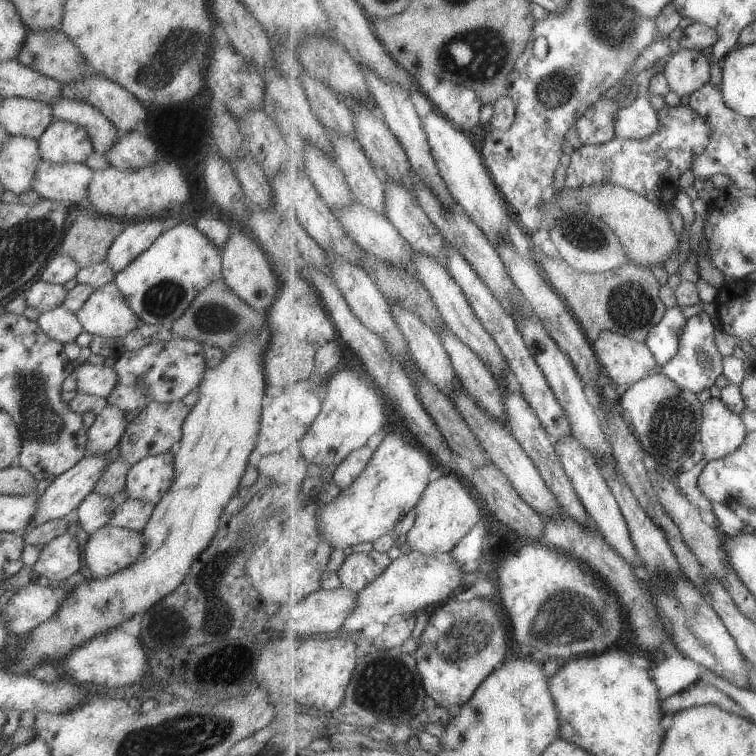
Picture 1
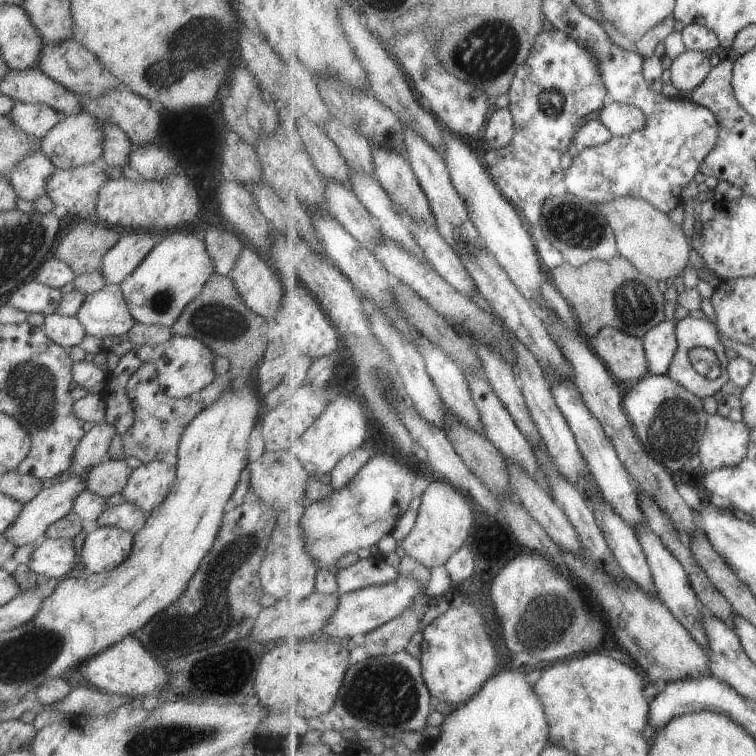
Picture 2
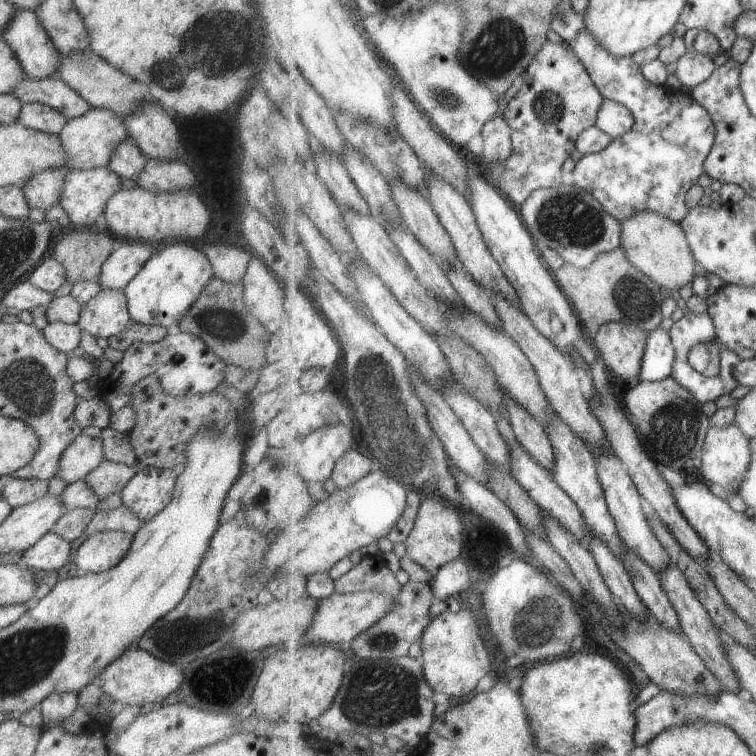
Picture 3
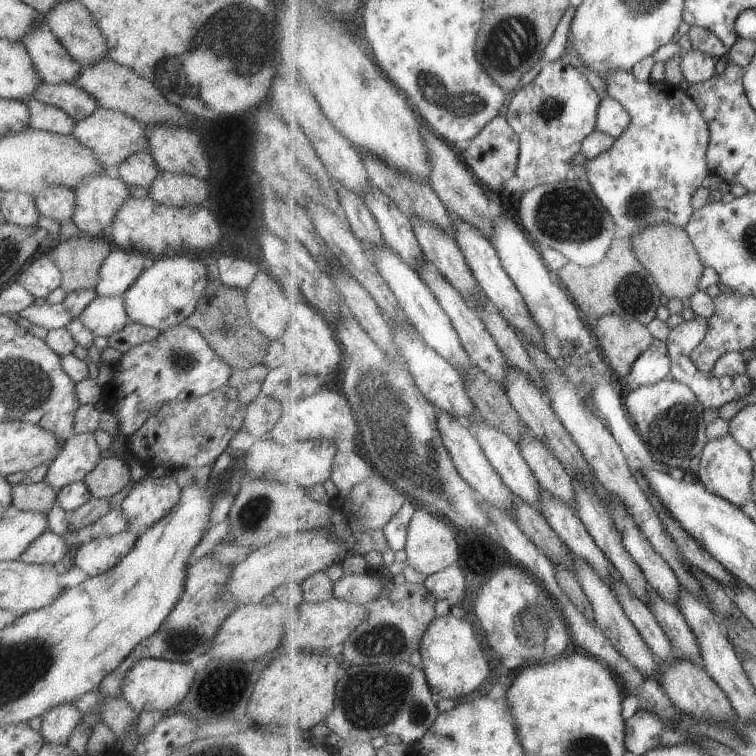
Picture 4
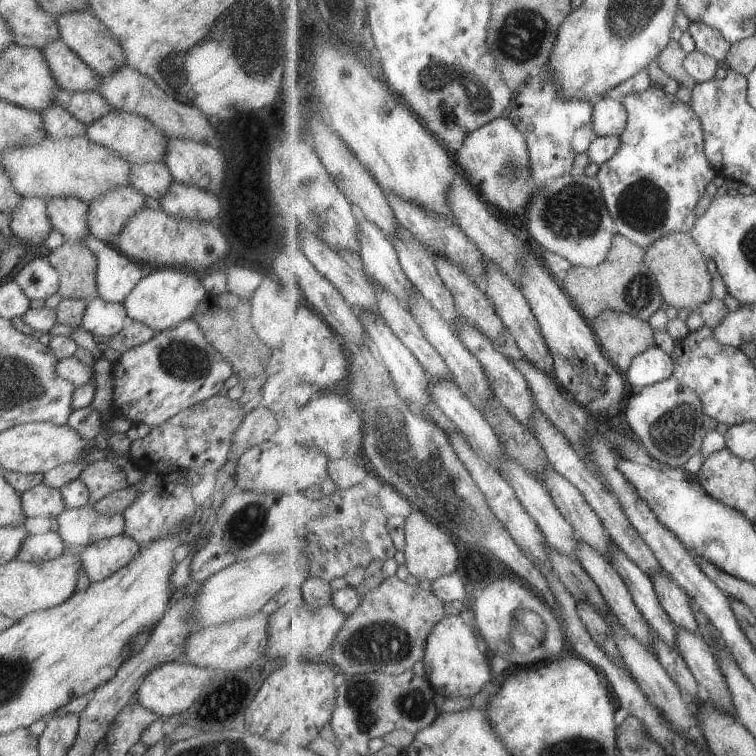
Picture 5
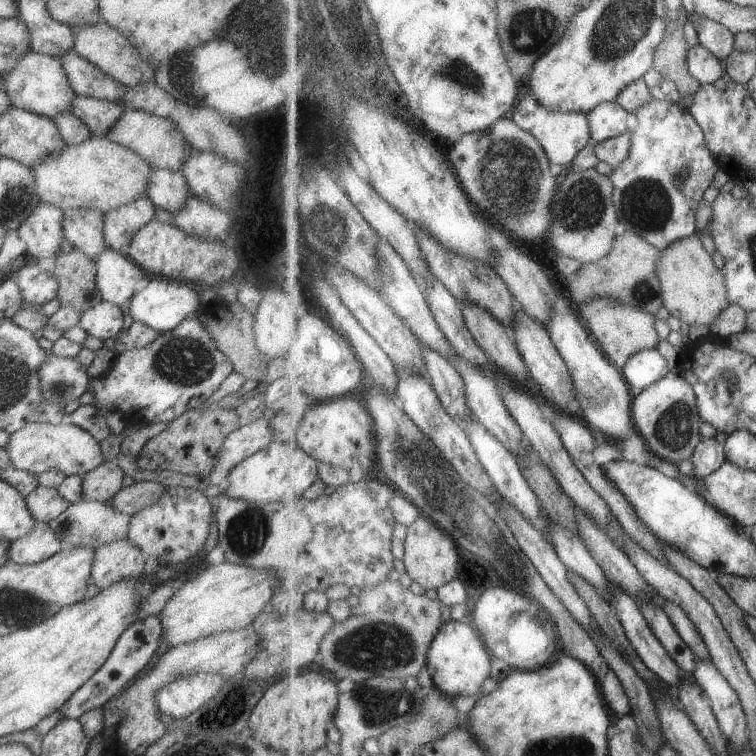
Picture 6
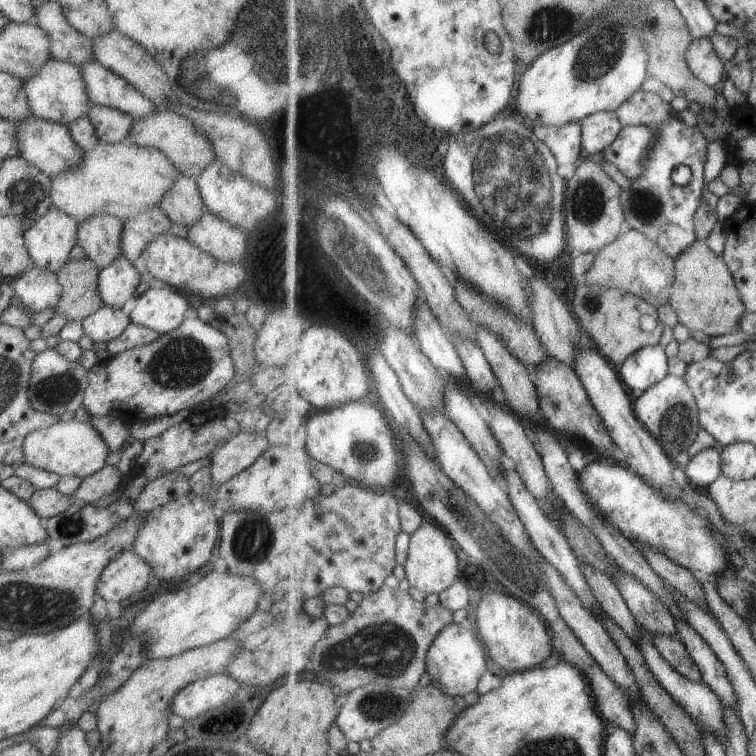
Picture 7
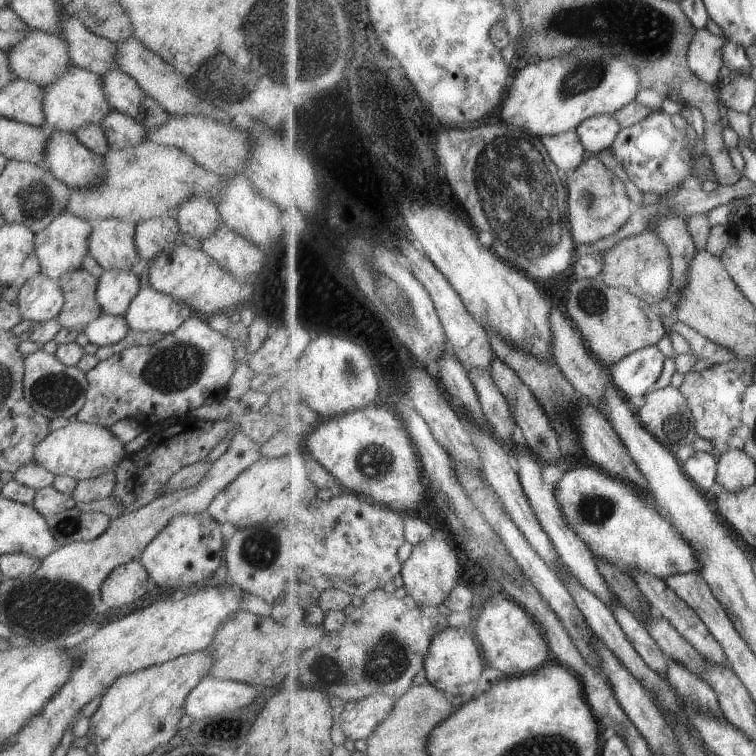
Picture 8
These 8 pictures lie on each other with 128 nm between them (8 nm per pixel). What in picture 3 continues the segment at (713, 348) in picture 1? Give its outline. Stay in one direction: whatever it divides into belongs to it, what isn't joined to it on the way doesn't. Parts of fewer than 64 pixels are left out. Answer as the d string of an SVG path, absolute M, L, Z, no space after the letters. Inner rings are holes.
M685 311L684 316L674 323L673 328L671 328L671 339L673 340L673 345L676 349L676 358L673 368L672 377L677 380L681 386L685 386L687 390L693 392L695 397L705 404L717 400L719 396L723 394L731 394L737 386L739 386L739 380L735 378L735 366L742 361L742 358L738 356L737 353L726 348L724 345L720 348L720 373L715 376L715 378L709 378L699 374L687 360L689 352L700 343L707 343L709 341L715 340L717 338L715 331L714 319L707 313L695 313L692 311Z

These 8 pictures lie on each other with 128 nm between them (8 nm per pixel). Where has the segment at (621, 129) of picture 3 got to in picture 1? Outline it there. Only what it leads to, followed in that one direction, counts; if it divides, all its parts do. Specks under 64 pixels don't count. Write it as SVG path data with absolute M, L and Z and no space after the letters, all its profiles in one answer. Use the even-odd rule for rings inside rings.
M650 68L634 78L633 98L616 114L616 136L621 139L649 137L660 125L658 112L649 102L648 84L655 72Z

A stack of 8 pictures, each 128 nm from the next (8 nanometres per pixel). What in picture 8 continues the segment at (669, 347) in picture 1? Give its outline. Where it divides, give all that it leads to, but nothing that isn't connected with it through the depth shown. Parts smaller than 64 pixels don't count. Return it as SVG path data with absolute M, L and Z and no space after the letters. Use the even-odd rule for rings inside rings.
M649 345L608 366L613 382L628 398L646 396L663 372L667 356L657 345Z

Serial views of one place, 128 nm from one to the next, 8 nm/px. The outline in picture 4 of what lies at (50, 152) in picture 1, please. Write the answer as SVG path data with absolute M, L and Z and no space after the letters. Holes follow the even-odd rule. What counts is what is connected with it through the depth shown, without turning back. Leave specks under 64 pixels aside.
M97 107L89 116L76 121L71 136L91 149L96 161L103 167L118 166L128 156L147 151L148 144L143 124L121 111Z

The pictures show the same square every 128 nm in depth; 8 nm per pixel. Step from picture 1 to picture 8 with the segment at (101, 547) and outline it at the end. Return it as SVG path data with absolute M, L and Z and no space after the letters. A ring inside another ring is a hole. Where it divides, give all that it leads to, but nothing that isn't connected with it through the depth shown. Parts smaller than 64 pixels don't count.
M139 559L115 567L100 586L101 600L107 606L125 606L141 598L149 588L150 578Z

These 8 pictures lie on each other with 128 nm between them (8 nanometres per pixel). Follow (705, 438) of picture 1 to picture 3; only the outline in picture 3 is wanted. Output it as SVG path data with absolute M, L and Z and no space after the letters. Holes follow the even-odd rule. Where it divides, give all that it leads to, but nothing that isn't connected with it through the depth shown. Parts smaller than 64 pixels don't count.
M736 424L731 426L713 426L710 428L710 433L707 436L705 447L703 448L702 476L712 484L721 485L729 496L736 496L741 484L742 478L749 470L750 462L752 461L751 448L749 448L750 438Z

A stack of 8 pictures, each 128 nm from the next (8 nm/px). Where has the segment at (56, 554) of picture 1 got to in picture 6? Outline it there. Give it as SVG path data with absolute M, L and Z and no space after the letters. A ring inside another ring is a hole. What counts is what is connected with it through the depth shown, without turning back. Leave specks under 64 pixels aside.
M36 522L29 534L11 542L7 550L8 560L17 565L29 565L42 562L66 546L53 534L47 523Z

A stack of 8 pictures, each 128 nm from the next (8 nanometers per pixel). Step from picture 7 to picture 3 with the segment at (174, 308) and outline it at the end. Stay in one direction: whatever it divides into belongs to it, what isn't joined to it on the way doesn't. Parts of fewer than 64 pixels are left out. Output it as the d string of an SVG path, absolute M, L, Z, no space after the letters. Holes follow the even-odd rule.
M180 241L163 243L122 289L127 313L134 323L161 326L172 331L197 300L209 278L212 278L211 264L197 248Z

